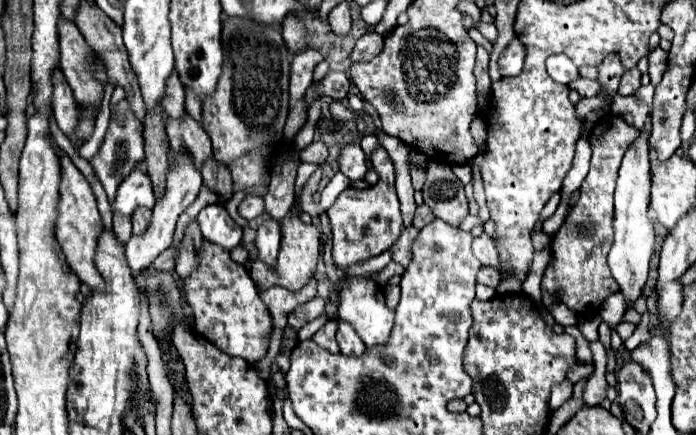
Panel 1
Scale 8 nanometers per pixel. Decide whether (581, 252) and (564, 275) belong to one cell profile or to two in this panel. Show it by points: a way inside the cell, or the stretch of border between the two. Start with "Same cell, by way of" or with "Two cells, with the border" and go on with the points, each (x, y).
Same cell, by way of (576, 265)

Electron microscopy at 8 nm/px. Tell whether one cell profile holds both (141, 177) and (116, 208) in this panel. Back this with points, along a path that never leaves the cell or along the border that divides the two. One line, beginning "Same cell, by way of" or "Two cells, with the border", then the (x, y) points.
Same cell, by way of (127, 185)

